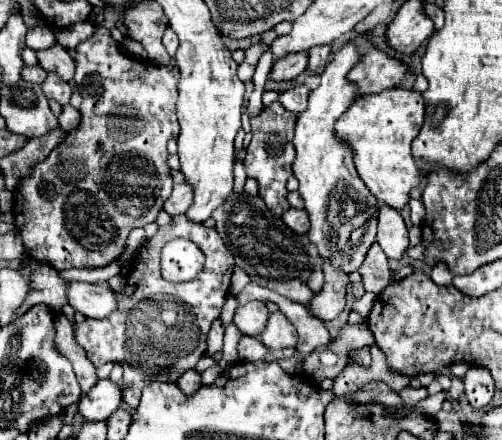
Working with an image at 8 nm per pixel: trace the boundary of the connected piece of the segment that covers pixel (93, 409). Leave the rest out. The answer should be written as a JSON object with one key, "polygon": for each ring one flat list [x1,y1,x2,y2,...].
{"polygon":[[110,379,98,381,78,401,78,413,84,421,106,421,122,405,122,389]]}

